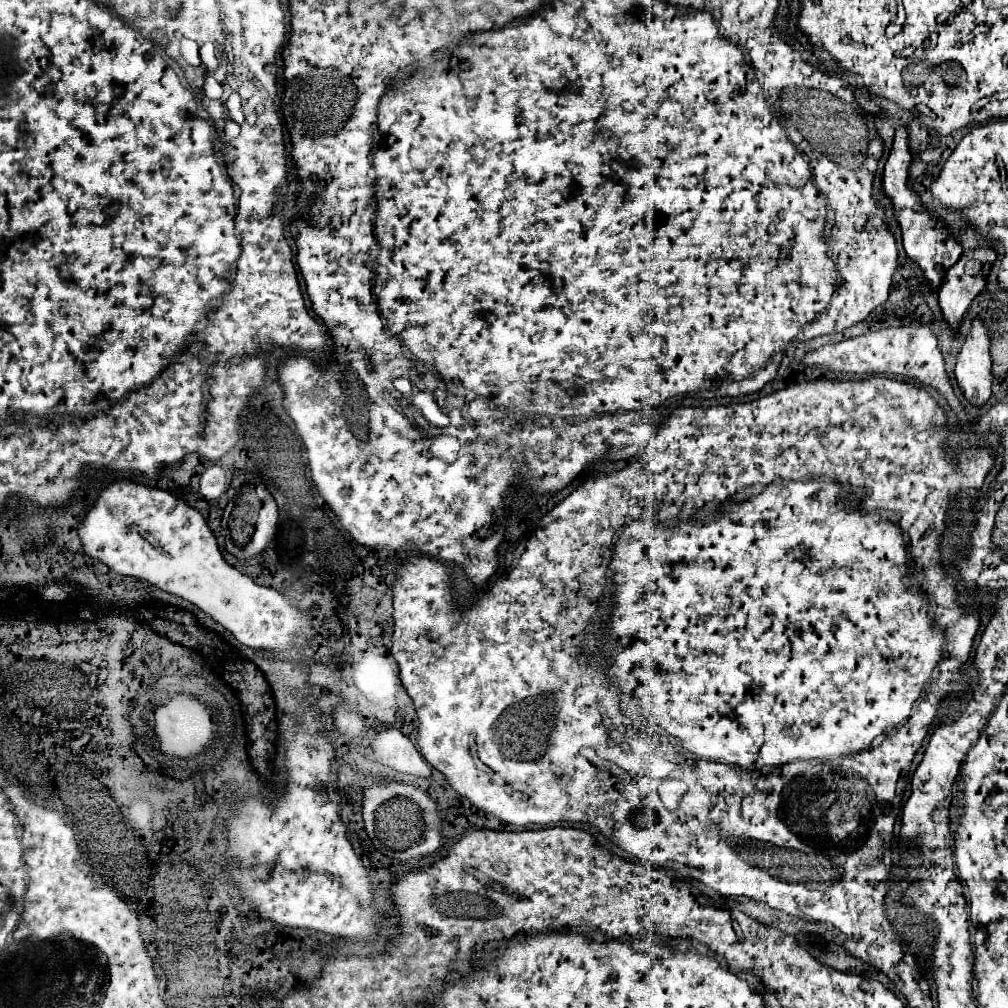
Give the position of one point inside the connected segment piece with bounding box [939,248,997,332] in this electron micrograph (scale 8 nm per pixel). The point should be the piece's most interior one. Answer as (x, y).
(963, 282)

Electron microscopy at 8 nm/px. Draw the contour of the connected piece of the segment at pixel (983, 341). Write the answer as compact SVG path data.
M979 320L973 322L967 340L961 346L955 366L955 378L969 404L983 406L991 400L993 370L989 358L989 338L985 326Z

